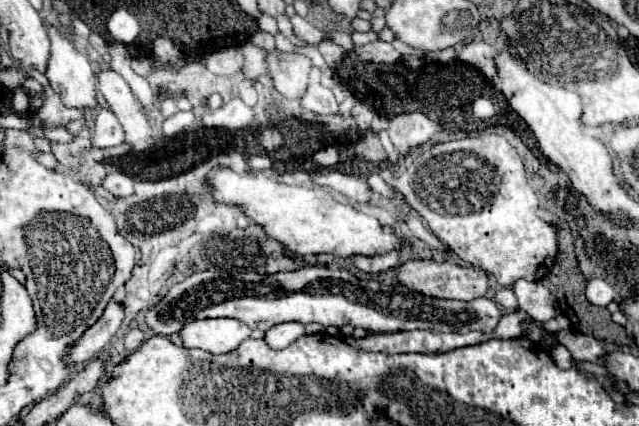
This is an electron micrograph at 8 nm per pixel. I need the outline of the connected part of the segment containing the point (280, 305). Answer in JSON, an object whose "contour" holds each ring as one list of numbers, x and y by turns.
{"contour":[[306,265,298,271,274,275,224,269,206,269,194,273,182,283,172,285,168,293,162,295,162,299,146,311,144,321,146,327,152,329,156,335,172,335,178,333,188,321,210,317,234,317,238,321,244,321,250,329,258,327,264,331,278,323,298,321,302,325,320,323,324,327,342,327,344,323,350,323,352,327,364,327,370,333,396,333,410,329,428,329,442,333,490,333,498,325,502,311,488,297,472,301,436,299,410,291,404,285,386,287,378,281,362,281,344,269]]}

